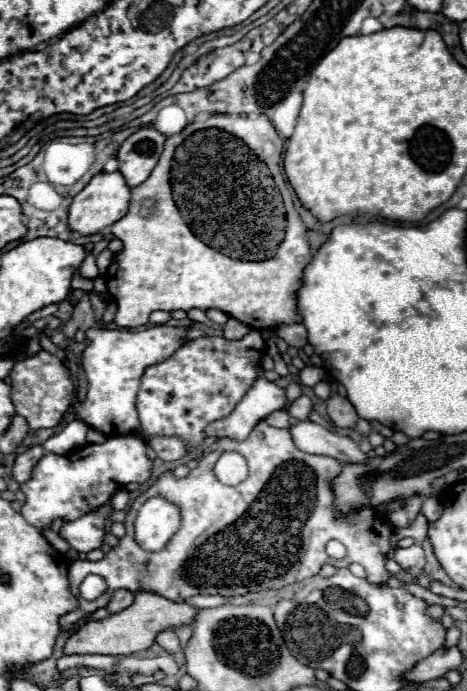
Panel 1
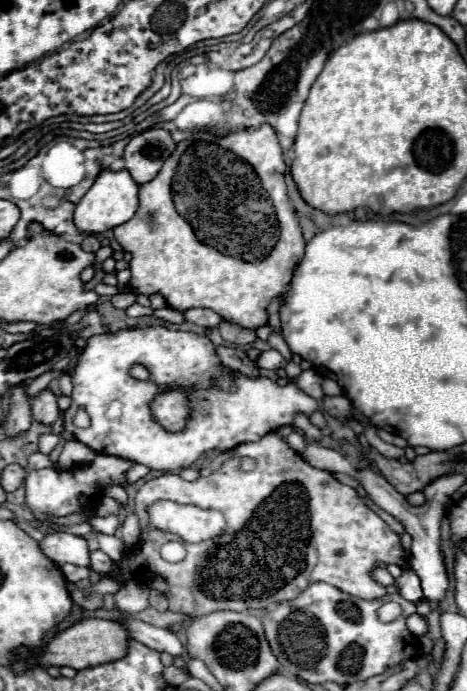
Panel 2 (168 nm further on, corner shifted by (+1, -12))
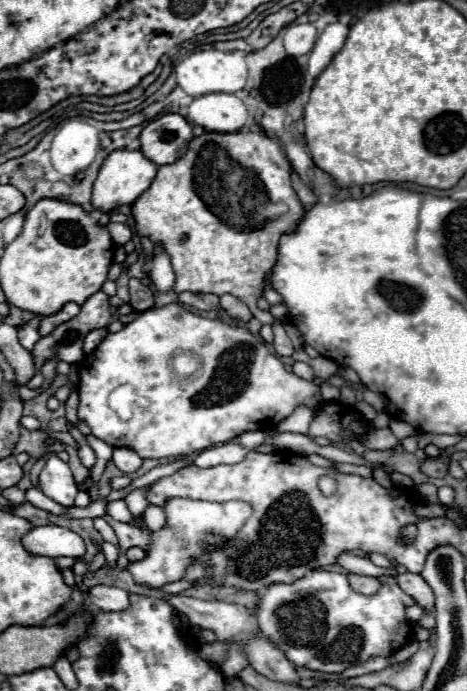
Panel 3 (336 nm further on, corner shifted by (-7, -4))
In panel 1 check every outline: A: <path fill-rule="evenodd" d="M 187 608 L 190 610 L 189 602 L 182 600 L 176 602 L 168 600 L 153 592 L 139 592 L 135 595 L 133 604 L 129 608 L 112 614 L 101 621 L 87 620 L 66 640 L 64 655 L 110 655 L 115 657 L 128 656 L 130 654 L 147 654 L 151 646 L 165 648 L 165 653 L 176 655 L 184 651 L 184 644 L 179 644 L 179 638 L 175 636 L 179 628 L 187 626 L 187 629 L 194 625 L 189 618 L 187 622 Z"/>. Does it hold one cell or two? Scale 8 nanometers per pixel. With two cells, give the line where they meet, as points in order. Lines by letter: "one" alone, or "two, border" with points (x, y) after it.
A: two, border (176, 630), (171, 628), (161, 631), (154, 640), (156, 645)

